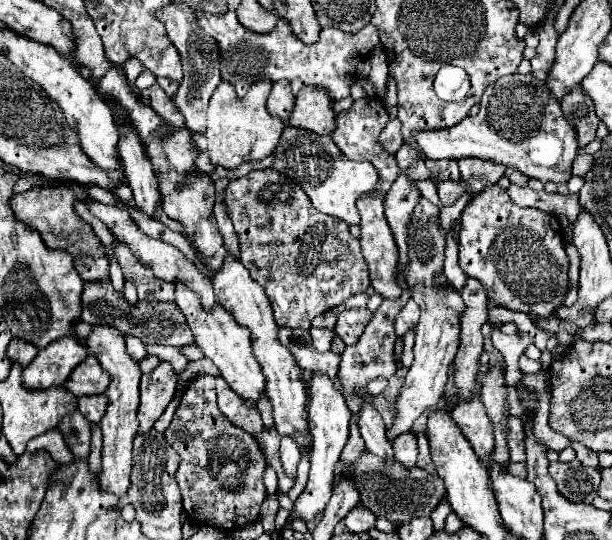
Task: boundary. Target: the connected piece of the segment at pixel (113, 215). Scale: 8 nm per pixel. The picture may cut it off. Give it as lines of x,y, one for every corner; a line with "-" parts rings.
93,200
87,202
87,208
89,208
89,212
91,212
95,218
99,218
99,220
109,228
109,232
115,236
117,242
129,246
129,250
137,256
137,260
139,260
143,266
147,266
147,268
153,270
155,278
159,278
159,280
163,280
163,282
183,282
189,290
197,292
197,296
199,296
199,300
201,300
201,306
203,306
205,310
211,310
211,308
217,304
211,278
205,276
205,274
201,274
201,272
195,268
195,264
193,264
181,250
177,250
175,246
171,246
171,244
167,244
167,242
163,242
163,240
149,238
149,236
133,222
133,218
129,216
129,212
127,212
125,208
121,208
121,206
109,206
109,204
93,202

